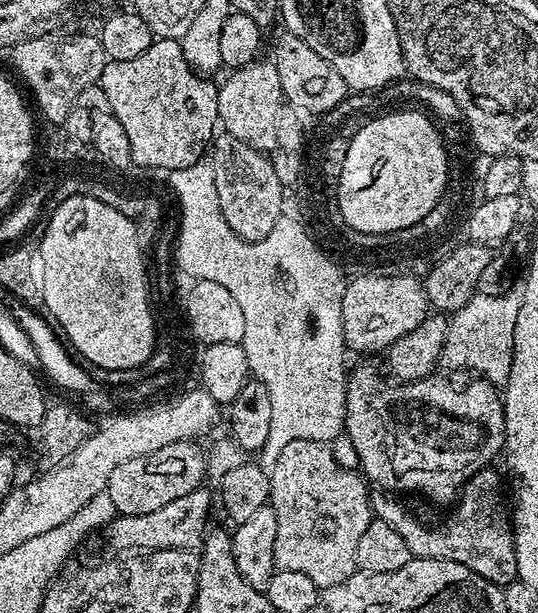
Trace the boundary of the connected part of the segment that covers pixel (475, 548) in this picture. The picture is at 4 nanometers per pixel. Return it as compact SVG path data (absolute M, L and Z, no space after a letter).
M492 466L483 468L469 478L458 497L458 503L451 509L453 512L445 518L444 528L419 520L400 501L403 499L399 495L383 490L371 493L373 517L394 526L394 530L402 534L406 546L410 546L413 557L458 562L474 570L474 574L482 574L482 578L490 582L507 586L518 577L518 554L512 533L510 504L505 489L504 492L500 489L500 476L494 469Z

